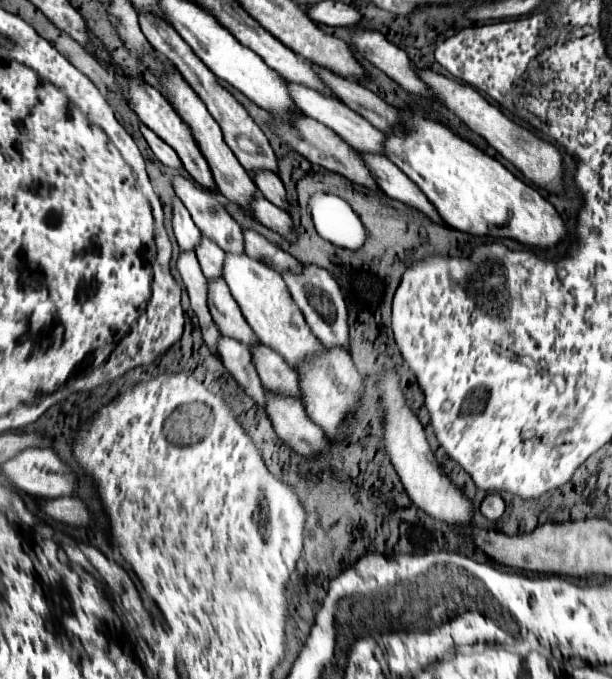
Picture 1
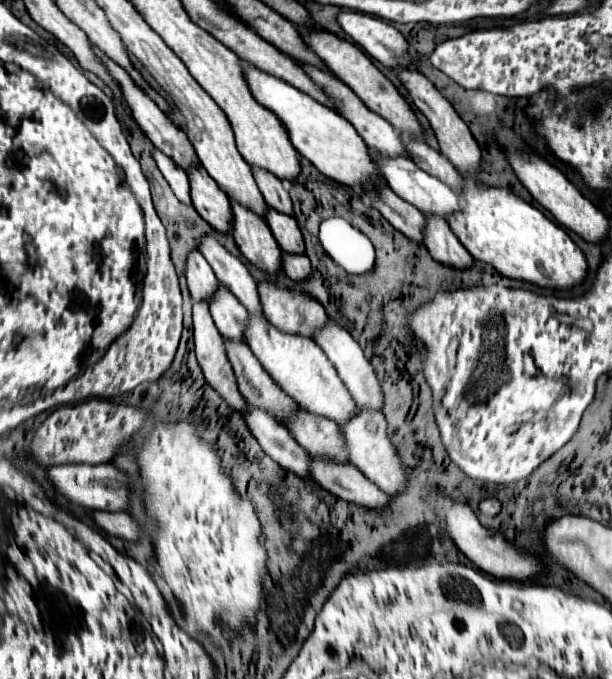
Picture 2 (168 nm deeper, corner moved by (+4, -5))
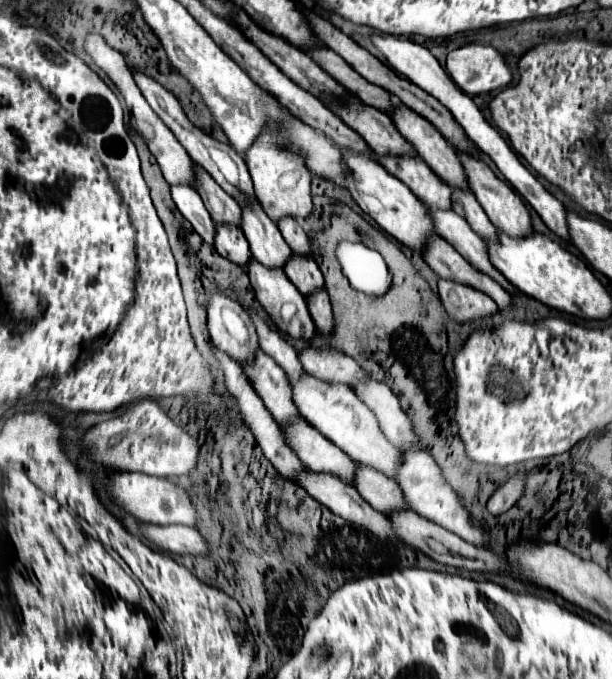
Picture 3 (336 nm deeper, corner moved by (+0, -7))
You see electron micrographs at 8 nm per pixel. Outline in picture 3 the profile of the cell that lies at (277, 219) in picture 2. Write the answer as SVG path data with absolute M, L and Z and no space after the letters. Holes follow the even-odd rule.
M292 253L290 259L286 261L284 269L286 269L286 275L290 277L290 281L294 281L294 285L298 285L302 295L310 293L310 289L314 289L314 285L324 285L322 273L310 255Z

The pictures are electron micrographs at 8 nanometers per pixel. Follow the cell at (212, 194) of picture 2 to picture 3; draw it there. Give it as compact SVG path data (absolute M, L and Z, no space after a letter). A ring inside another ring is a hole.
M218 223L216 225L214 247L222 257L226 257L226 259L230 259L230 261L234 261L242 267L246 267L246 261L250 259L248 241L246 241L246 237L244 237L244 233L238 225Z

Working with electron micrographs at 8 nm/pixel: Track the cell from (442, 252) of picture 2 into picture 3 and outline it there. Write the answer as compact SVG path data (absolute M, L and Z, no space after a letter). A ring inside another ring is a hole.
M440 279L438 293L440 293L440 299L442 299L448 315L456 321L482 319L498 309L490 295L486 295L480 289L474 289L470 285L458 283L458 281Z

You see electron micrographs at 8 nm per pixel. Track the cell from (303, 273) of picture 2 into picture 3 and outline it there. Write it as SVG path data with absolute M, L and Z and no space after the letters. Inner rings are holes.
M316 289L306 297L308 311L316 323L316 327L322 333L328 333L332 329L332 309L330 309L330 299L326 289Z

